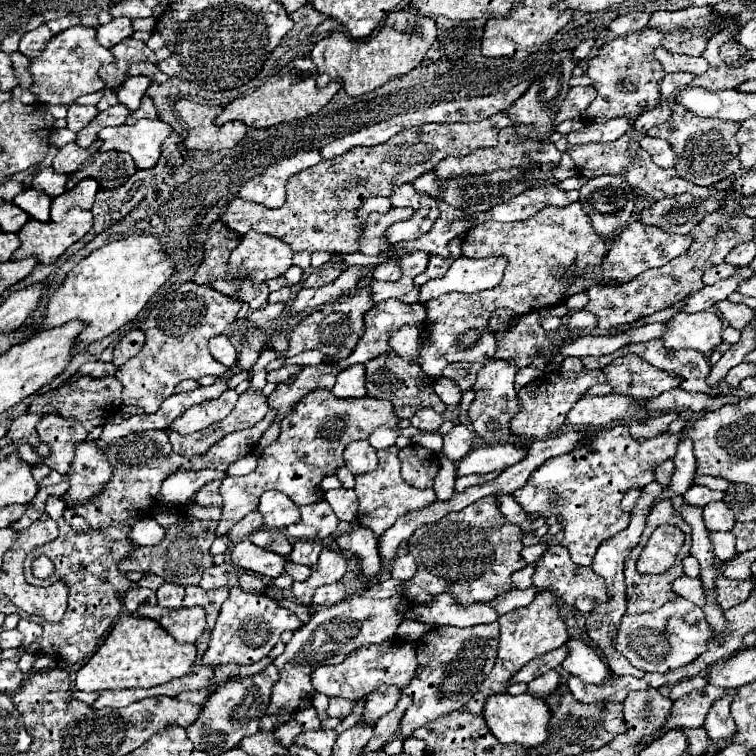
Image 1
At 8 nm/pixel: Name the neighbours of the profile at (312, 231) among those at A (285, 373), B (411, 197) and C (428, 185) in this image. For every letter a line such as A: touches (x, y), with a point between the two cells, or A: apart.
A: apart
B: touches (399, 185)
C: touches (421, 175)

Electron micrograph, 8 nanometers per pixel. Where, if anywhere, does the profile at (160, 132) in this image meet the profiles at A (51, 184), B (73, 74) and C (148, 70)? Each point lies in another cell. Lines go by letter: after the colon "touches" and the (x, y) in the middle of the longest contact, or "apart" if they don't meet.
A: apart
B: apart
C: apart

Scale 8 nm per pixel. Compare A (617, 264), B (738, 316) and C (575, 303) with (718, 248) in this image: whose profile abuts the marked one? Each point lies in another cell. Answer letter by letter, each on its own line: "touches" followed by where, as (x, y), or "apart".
A: touches (651, 267)
B: apart
C: touches (587, 300)

